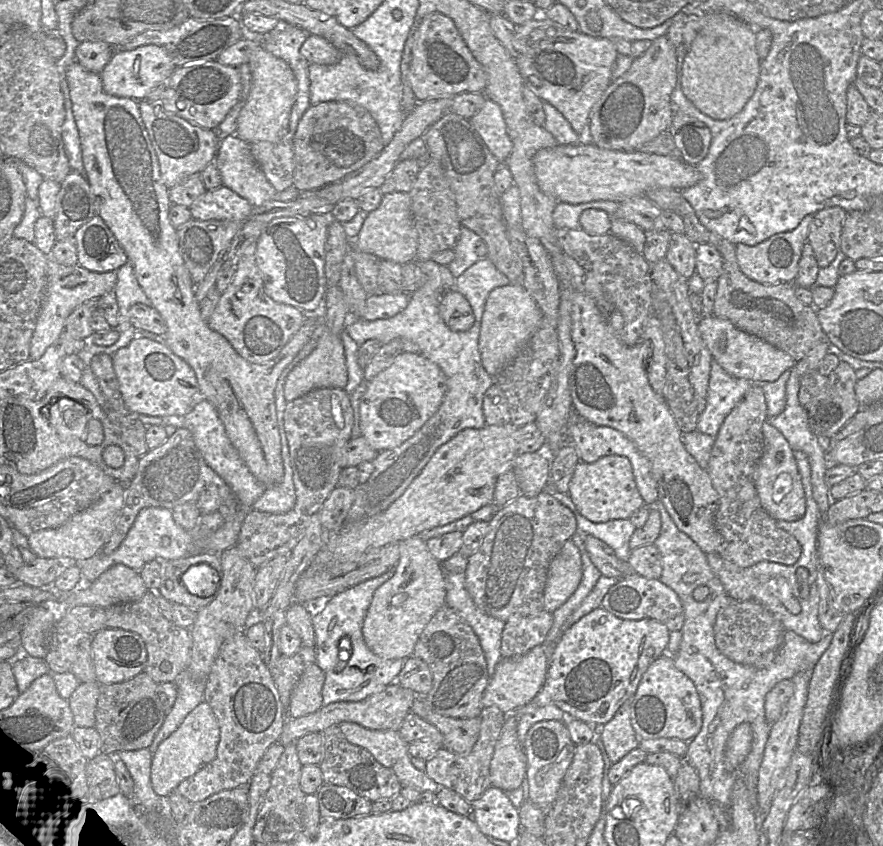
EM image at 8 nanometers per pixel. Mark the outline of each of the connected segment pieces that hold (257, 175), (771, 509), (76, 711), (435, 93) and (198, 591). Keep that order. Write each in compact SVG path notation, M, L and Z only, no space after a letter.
M237 135L221 136L214 162L223 186L246 199L253 207L275 199L277 191L253 157L250 144Z
M769 422L762 425L763 453L753 474L753 482L761 507L774 520L797 521L805 513L805 493L797 463L785 437Z
M97 681L79 683L67 699L73 715L74 727L95 726L95 709L99 696L99 686Z
M432 13L415 31L408 79L418 102L453 98L462 93L484 93L487 75L475 59L451 18Z
M193 565L181 576L181 582L192 595L206 598L215 596L220 586L220 574L210 565Z

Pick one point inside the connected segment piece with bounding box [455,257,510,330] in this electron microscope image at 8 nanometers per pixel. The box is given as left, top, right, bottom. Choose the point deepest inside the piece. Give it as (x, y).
(476, 283)

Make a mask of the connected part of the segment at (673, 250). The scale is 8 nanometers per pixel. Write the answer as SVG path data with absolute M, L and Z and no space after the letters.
M672 233L669 241L666 260L688 280L696 272L696 245L685 233Z

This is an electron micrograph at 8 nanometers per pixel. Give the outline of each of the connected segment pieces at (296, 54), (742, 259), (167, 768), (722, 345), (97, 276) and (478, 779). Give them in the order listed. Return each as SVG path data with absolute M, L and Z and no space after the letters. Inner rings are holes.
M280 21L277 28L264 35L263 46L274 56L284 60L292 69L297 80L298 92L292 107L289 130L293 130L300 116L302 118L310 103L309 62L300 49L310 33L306 30Z
M813 214L806 215L794 230L778 233L754 246L736 244L736 258L743 274L761 284L793 283L812 219Z
M202 701L183 720L180 726L160 743L152 755L150 781L154 792L169 796L184 780L210 763L216 756L219 728L211 707Z
M702 315L698 321L700 335L715 360L733 377L749 380L752 385L776 381L786 370L791 370L795 360L786 352L768 342L738 329L729 320Z
M49 259L47 286L42 308L37 318L30 345L29 359L39 359L59 337L65 328L68 316L86 301L97 300L114 290L117 282L117 271L95 273L76 264L65 266Z
M496 706L483 708L480 714L481 727L479 738L472 751L467 755L460 755L442 746L434 756L426 760L425 773L439 785L461 795L469 803L473 803L479 799L492 785L490 766L497 741L502 731L505 715Z

